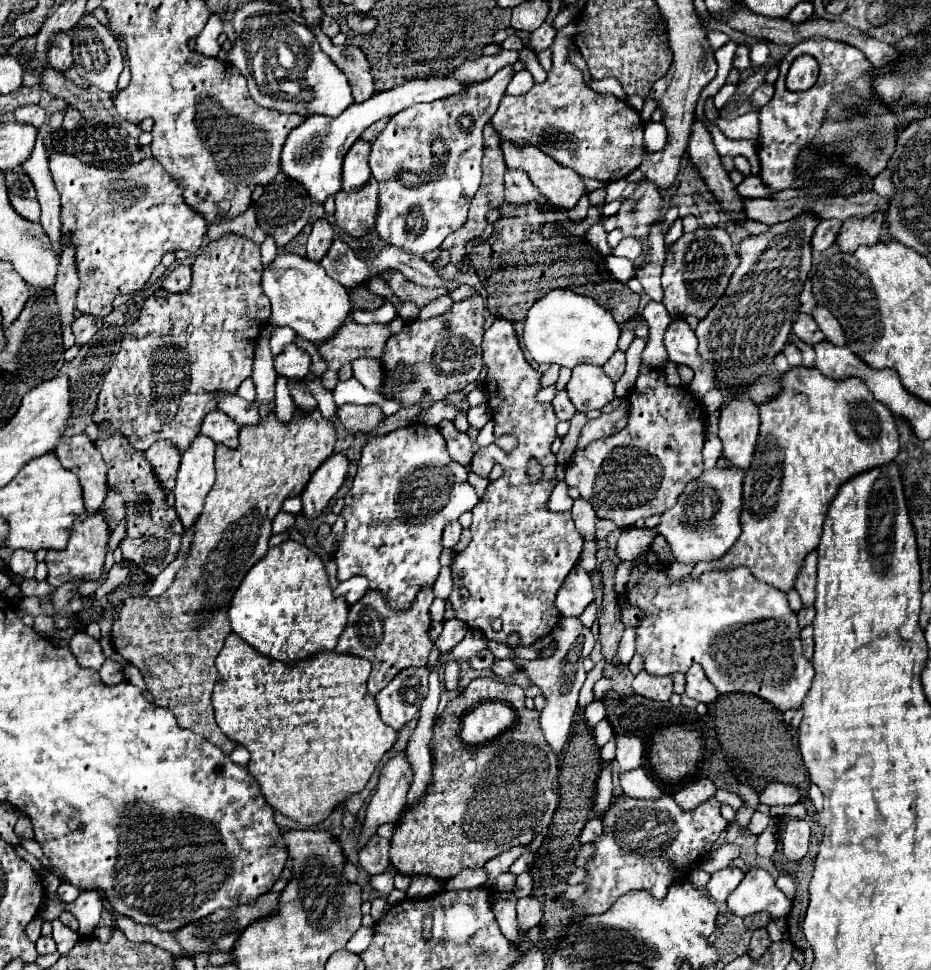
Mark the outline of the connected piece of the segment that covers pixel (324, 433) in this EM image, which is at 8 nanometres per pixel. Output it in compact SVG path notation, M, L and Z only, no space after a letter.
M272 408L258 426L240 428L240 442L236 450L216 444L216 482L206 496L204 508L196 520L196 532L186 564L178 570L172 586L158 598L130 596L122 602L120 614L112 626L112 644L116 638L116 650L134 664L146 682L146 690L154 696L154 704L166 708L174 714L182 728L188 728L208 742L216 744L226 756L238 746L228 736L222 734L214 722L214 708L210 704L210 694L218 672L214 668L214 658L224 646L224 638L230 634L230 624L226 620L226 608L236 588L240 586L244 574L268 552L268 540L272 536L272 520L280 512L282 502L290 496L302 494L310 476L316 468L334 452L336 426L320 414L320 408L304 412L294 410L290 422L280 422L276 410Z

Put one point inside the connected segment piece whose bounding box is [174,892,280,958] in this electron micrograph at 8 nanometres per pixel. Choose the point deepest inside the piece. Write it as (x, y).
(217, 932)

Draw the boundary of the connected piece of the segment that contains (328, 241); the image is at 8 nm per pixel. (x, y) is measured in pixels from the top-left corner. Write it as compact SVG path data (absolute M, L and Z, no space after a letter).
M318 218L312 226L312 234L308 238L308 256L312 260L322 260L322 256L330 250L334 242L334 226L328 218Z

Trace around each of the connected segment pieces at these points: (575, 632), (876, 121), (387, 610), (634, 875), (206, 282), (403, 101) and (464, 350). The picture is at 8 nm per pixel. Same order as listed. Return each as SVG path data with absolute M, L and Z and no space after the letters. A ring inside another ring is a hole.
M560 618L556 628L552 630L552 638L556 642L556 652L550 658L536 658L536 660L520 660L516 658L514 664L524 670L532 684L540 686L546 696L546 706L540 712L540 726L544 732L546 742L554 748L556 754L562 752L564 742L568 740L568 730L572 724L572 716L578 708L578 692L582 688L582 682L586 678L586 670L582 668L582 660L592 652L594 648L594 634L590 628L586 628L580 618Z
M800 42L780 62L780 76L772 100L760 108L760 140L756 144L760 156L760 178L772 190L786 190L796 186L796 156L806 144L818 144L828 154L840 156L844 164L856 166L866 176L876 176L884 170L898 136L898 120L876 102L868 86L872 64L862 52L844 42ZM810 54L820 66L818 80L812 88L790 92L786 88L786 74L790 64L800 56Z
M432 588L420 590L416 594L412 606L408 610L392 610L380 594L368 590L364 598L350 606L348 624L336 644L338 652L354 654L372 662L372 670L368 679L368 692L374 696L378 694L400 670L408 666L426 666L428 654L432 648L432 640L428 636L430 628L430 614L428 608L434 600Z
M620 796L616 804L606 812L602 824L604 824L604 834L596 840L596 854L586 864L588 876L584 884L588 884L588 892L574 902L574 910L576 912L584 910L584 914L606 912L616 898L620 898L630 890L648 890L652 892L654 898L664 898L670 884L686 878L684 868L696 860L702 860L704 854L708 854L708 850L724 830L726 820L720 814L720 802L716 798L708 798L708 802L702 802L694 812L692 810L688 812L688 810L680 810L680 806L676 806L674 798L670 796L658 802Z
M226 234L224 238L210 240L204 246L204 250L196 256L196 260L192 264L192 286L188 290L184 290L184 294L168 294L166 290L162 290L162 292L156 290L156 294L146 298L138 322L134 322L126 330L126 334L122 338L120 352L116 354L116 360L114 360L112 368L106 372L106 378L102 382L102 390L98 394L98 406L96 406L96 412L94 412L94 422L108 420L112 424L112 428L120 430L120 434L124 434L136 450L148 450L156 440L170 440L184 452L190 446L190 442L198 436L204 416L208 412L216 410L216 402L214 402L212 392L214 390L218 390L218 392L234 392L240 386L240 382L252 374L252 358L254 358L256 340L258 340L260 330L266 326L266 322L270 318L268 296L262 292L262 288L258 284L260 282L260 266L262 266L262 260L260 260L260 246L258 244L254 244L250 238L240 238L236 234Z
M432 78L432 80L412 80L412 82L404 82L402 86L396 86L392 90L386 92L376 92L368 102L360 102L360 104L352 104L348 106L348 110L344 110L344 114L336 116L336 118L328 118L328 116L308 116L298 128L294 128L288 138L286 144L282 148L282 158L280 158L280 168L282 172L292 178L298 180L306 186L306 190L310 192L312 200L316 202L324 202L330 194L336 194L340 190L340 166L342 166L342 158L344 154L350 150L350 146L360 138L360 134L374 122L378 122L384 116L394 116L404 108L410 108L414 104L420 102L434 102L438 98L446 98L452 94L462 92L466 86L460 84L458 80L452 78Z
M474 292L470 298L466 298L462 302L454 302L452 308L440 316L434 316L428 320L406 322L402 332L396 336L390 336L384 346L382 364L390 376L390 382L388 382L388 388L392 390L390 400L400 402L402 408L412 408L412 406L428 408L434 402L442 400L446 394L462 390L466 384L476 382L476 378L482 370L482 348L480 348L482 334L484 334L484 300L478 292ZM396 372L410 372L412 380L404 382L398 376L394 376Z

